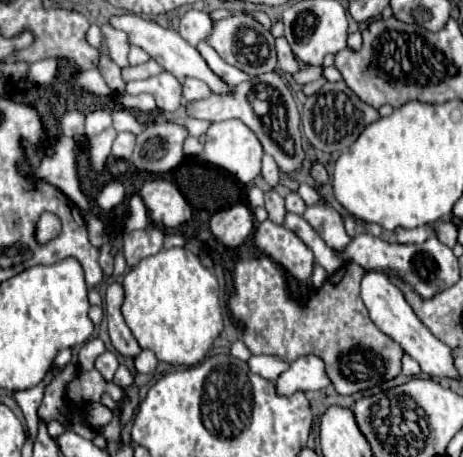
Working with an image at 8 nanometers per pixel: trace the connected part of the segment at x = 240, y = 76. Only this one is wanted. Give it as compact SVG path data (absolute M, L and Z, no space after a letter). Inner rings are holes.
M201 41L199 45L197 45L197 49L199 49L199 53L203 55L203 59L207 61L207 65L213 69L213 73L217 73L225 83L229 83L229 85L239 85L239 81L247 81L247 73L243 73L241 69L235 69L233 65L227 65L217 53L215 53L215 49L211 49L205 41Z

